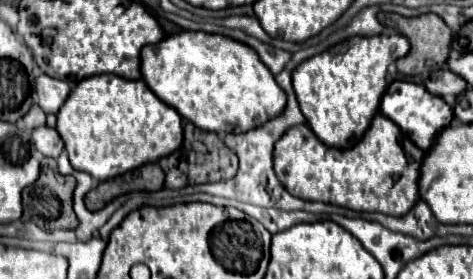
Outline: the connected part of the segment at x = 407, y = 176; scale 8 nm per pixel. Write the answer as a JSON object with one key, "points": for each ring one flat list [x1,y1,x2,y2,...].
{"points":[[376,115,370,129,362,137,360,143,356,143,352,149,334,149,324,145,314,131,308,125,296,125,280,137,274,149,274,169,280,177,282,185,292,193,294,197,306,199,306,201,322,201,332,203,340,207,348,207,352,211,376,211,392,217,406,215,420,199,418,193,418,179,420,179,420,167,424,161,424,151,418,149,404,133,400,133,400,127,390,121,384,115]]}

